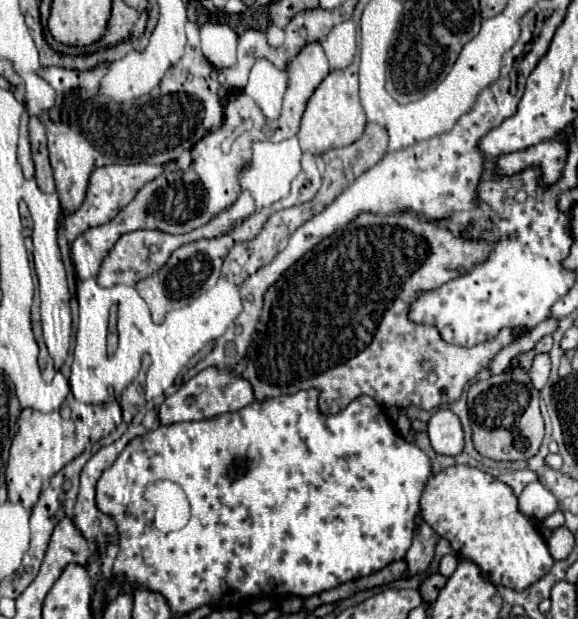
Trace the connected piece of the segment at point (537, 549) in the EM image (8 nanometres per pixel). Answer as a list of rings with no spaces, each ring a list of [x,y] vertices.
[[[448,467],[432,475],[420,499],[420,517],[444,539],[448,539],[460,559],[470,559],[492,579],[494,585],[526,589],[544,577],[554,559],[540,537],[536,523],[518,511],[514,491],[474,467]]]

